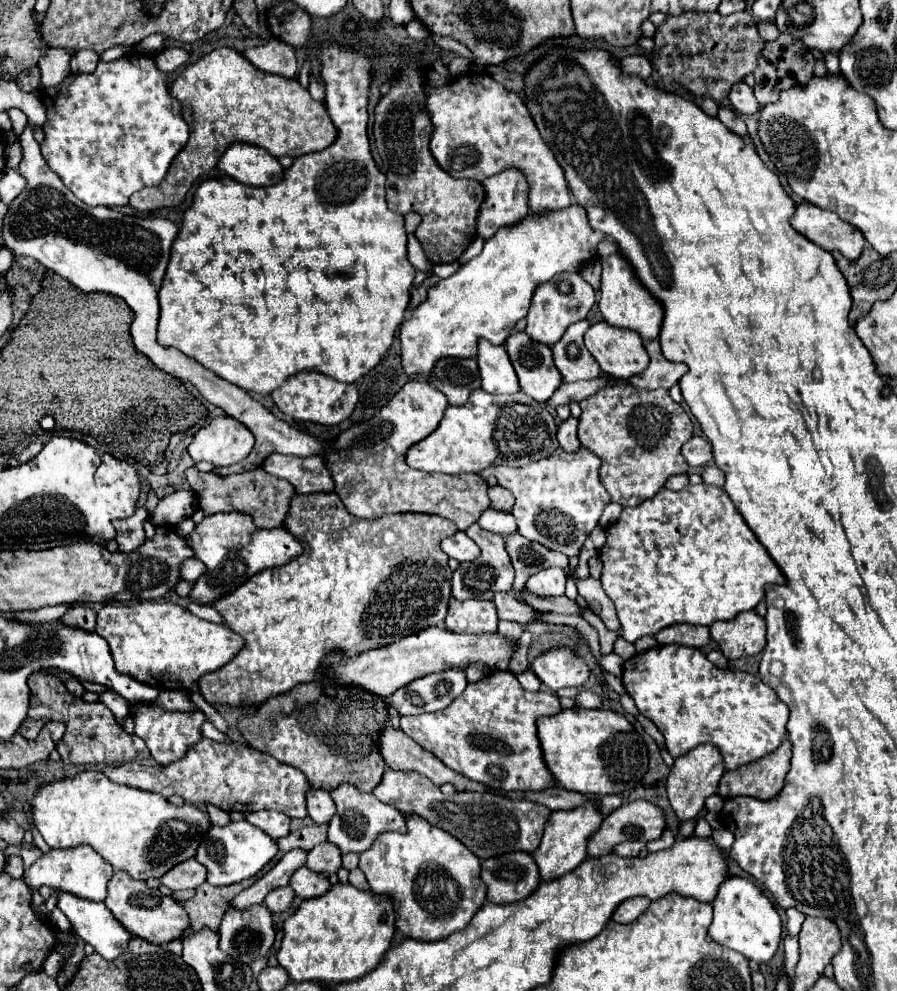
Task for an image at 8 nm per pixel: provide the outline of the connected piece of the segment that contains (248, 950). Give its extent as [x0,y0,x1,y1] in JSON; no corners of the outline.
[219,904,275,964]

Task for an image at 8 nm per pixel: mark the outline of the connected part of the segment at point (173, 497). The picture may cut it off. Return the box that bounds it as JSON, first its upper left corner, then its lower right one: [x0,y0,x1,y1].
[151,492,193,526]

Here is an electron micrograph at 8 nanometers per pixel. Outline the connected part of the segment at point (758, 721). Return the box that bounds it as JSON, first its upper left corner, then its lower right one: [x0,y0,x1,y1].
[621,644,789,770]

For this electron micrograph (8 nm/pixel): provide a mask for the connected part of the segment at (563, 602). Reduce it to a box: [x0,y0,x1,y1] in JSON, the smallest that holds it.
[519,588,579,614]

